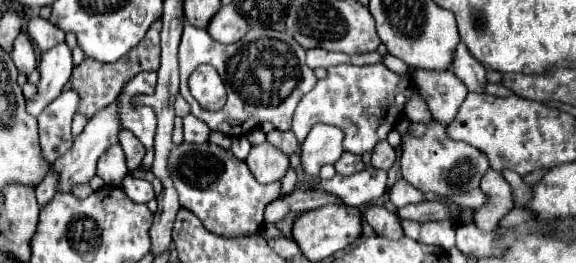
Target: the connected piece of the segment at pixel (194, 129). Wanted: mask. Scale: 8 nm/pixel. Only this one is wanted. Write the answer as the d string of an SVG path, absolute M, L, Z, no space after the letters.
M191 113L187 117L183 117L183 129L185 129L185 141L193 141L193 143L205 143L209 137L209 127L199 121L197 117L193 117Z

